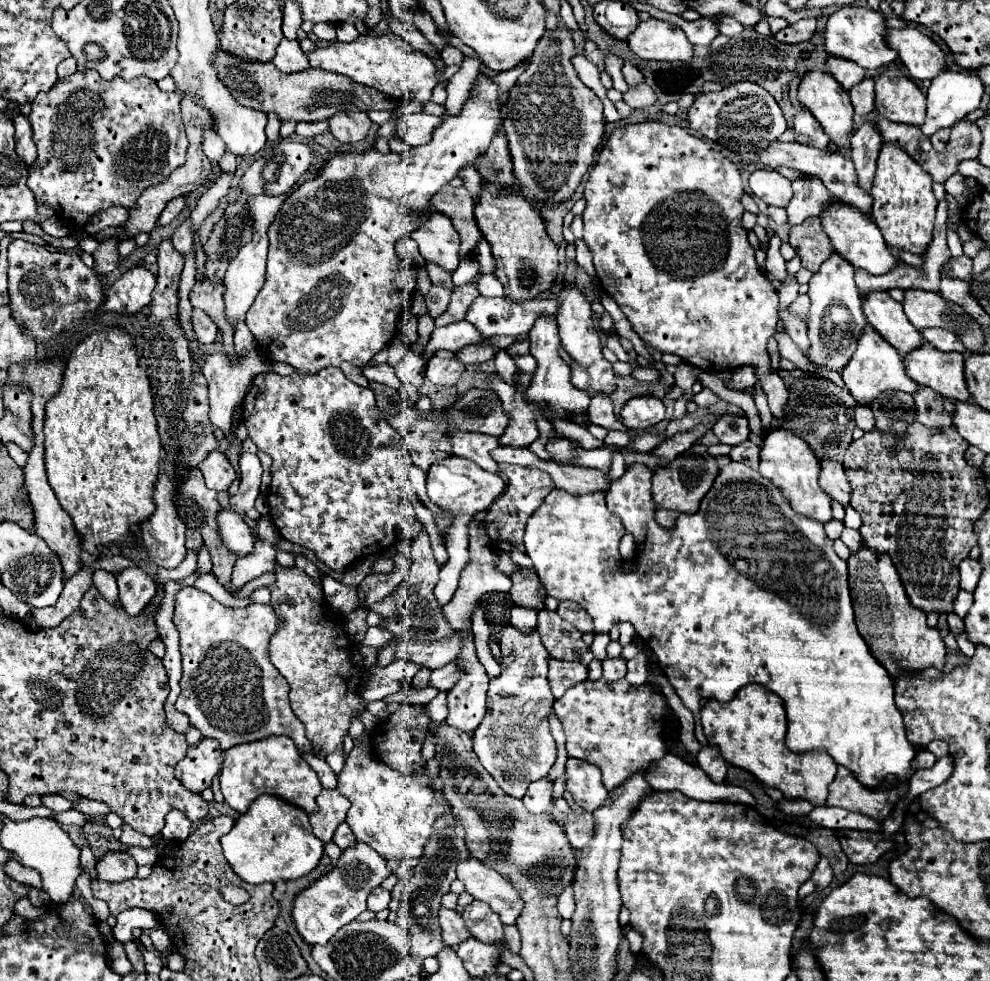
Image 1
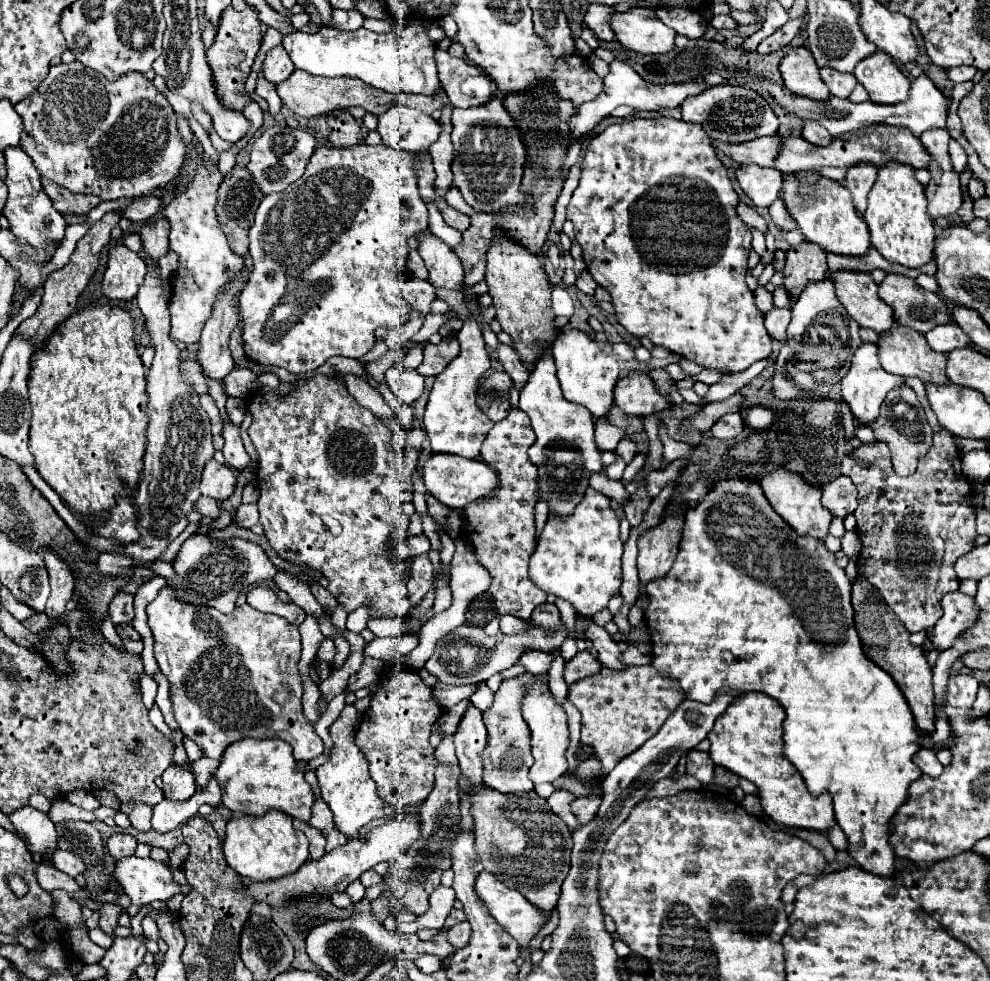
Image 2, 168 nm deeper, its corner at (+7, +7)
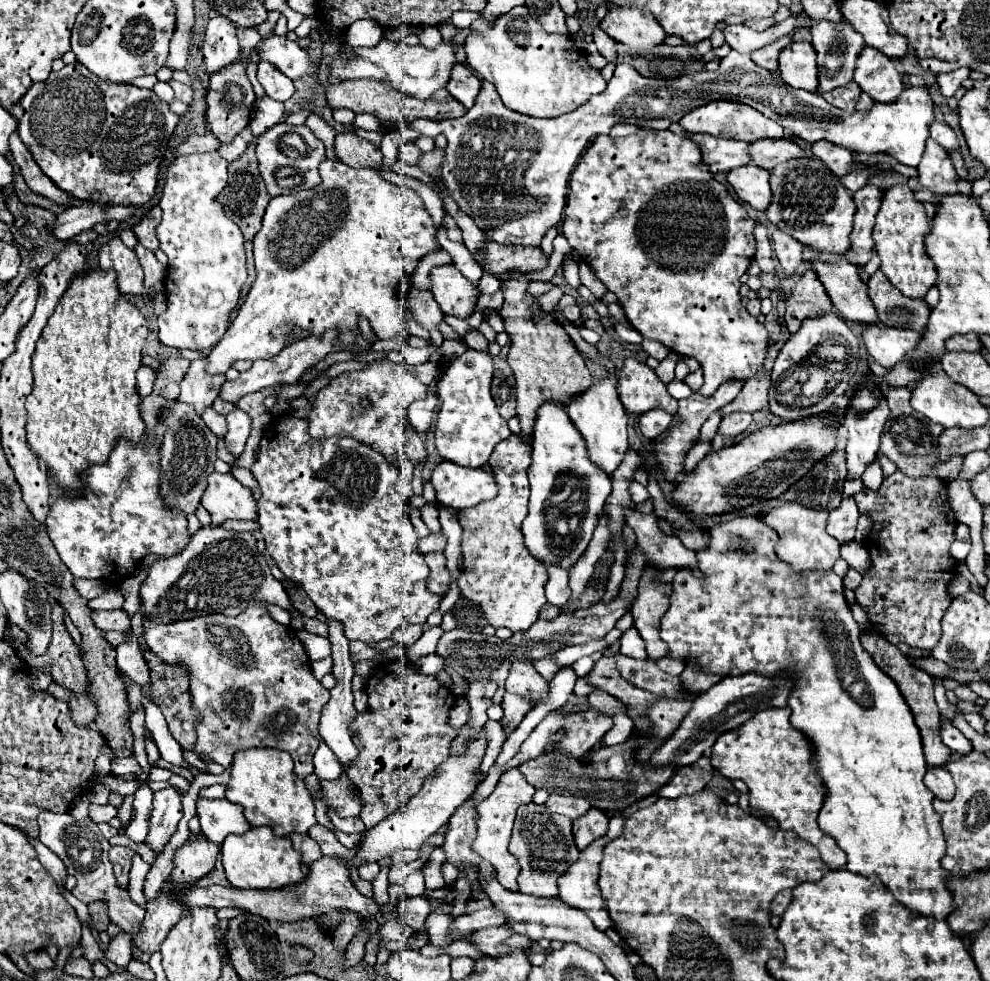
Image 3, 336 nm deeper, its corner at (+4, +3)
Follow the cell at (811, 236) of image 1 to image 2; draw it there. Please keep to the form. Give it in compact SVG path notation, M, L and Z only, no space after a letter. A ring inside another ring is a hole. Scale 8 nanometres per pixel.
M808 241L796 249L790 249L786 253L786 267L782 273L784 273L782 285L788 291L790 301L794 303L808 283L822 281L826 277L828 265L826 265L824 249Z

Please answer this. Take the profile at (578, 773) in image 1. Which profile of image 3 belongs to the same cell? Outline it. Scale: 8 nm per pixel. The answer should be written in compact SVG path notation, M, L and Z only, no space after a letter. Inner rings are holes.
M591 807L583 817L575 819L573 835L575 835L575 845L579 847L579 851L583 851L591 841L601 837L603 833L607 833L607 823L609 823L609 817L595 807Z

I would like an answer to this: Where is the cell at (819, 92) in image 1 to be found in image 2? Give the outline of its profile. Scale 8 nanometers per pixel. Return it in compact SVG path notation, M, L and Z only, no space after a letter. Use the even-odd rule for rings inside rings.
M806 47L790 49L782 57L778 69L782 73L784 85L792 93L802 93L804 97L812 97L812 99L824 99L830 95L828 89L824 89L824 83L820 81L818 65L814 57Z

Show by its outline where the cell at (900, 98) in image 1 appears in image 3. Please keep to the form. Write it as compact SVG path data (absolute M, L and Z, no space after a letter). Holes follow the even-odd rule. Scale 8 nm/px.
M865 47L857 59L853 81L879 103L891 103L905 89L893 61L877 49Z

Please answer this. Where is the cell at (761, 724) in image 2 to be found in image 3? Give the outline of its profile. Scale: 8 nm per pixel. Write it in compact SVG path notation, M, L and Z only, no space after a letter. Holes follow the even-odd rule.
M771 707L755 713L749 721L719 737L713 745L711 765L729 779L741 779L749 787L749 803L755 811L777 819L783 831L793 831L819 849L823 861L835 871L843 869L847 857L833 837L827 837L817 825L817 813L823 805L825 789L817 777L811 757L811 745L805 735L789 723L789 707Z

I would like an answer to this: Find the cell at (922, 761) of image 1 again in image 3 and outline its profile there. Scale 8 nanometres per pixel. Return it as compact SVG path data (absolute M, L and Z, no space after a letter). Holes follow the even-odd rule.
M929 767L925 775L925 785L935 793L939 799L951 799L955 793L955 785L951 773L945 767Z

